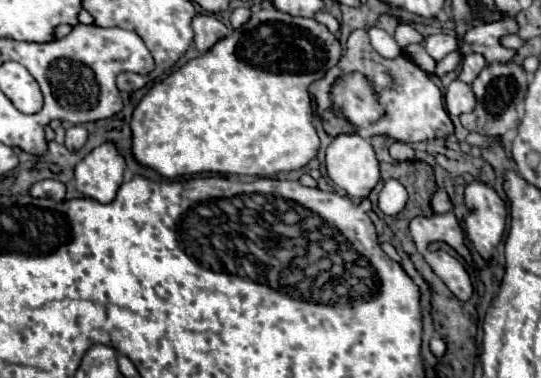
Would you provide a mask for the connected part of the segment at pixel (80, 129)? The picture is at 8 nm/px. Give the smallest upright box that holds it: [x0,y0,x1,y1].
[64,124,88,150]

